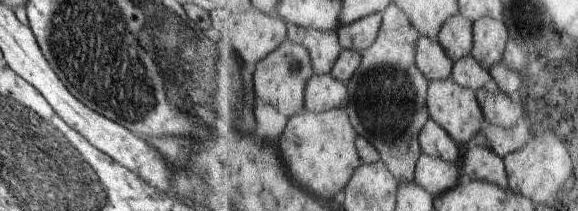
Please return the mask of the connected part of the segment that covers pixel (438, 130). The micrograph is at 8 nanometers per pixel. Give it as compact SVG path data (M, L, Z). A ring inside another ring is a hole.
M431 118L420 136L428 154L450 162L459 161L460 143L435 118Z

